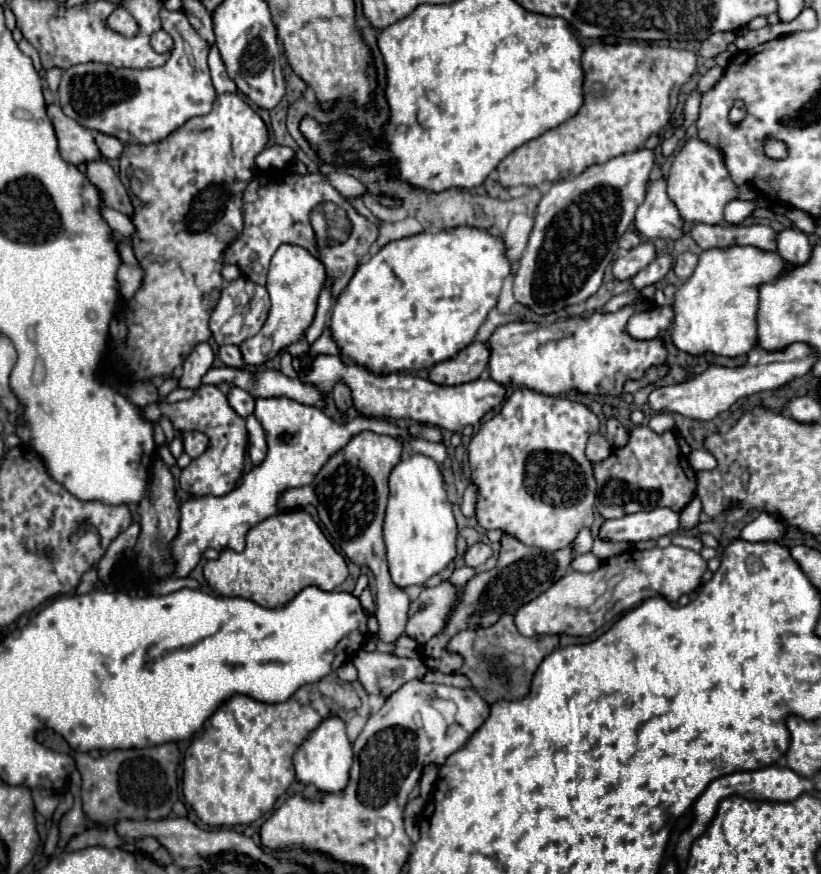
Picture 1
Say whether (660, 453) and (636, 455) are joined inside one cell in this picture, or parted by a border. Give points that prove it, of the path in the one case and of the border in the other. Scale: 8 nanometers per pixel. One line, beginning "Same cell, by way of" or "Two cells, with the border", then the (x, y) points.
Same cell, by way of (650, 444)

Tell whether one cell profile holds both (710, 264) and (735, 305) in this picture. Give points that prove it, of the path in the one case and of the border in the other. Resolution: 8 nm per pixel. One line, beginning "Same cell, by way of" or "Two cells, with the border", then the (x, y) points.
Same cell, by way of (741, 296)

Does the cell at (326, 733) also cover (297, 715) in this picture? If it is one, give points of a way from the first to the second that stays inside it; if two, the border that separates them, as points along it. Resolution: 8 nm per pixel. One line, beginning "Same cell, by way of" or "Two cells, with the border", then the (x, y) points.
Two cells, with the border (296, 780), (293, 756), (295, 755), (295, 752), (299, 749), (299, 746), (303, 744), (303, 742), (321, 725), (321, 722), (323, 722), (324, 719)

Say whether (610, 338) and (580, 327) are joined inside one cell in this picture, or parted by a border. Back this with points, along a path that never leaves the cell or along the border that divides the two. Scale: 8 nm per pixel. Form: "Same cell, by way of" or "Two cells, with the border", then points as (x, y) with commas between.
Same cell, by way of (587, 337)

